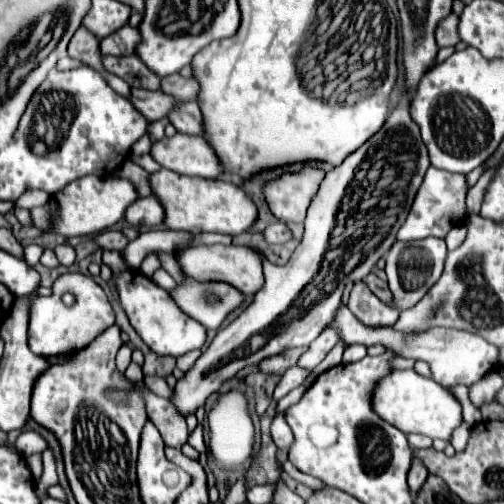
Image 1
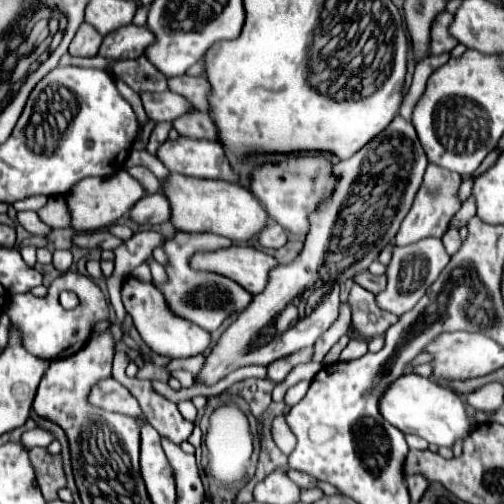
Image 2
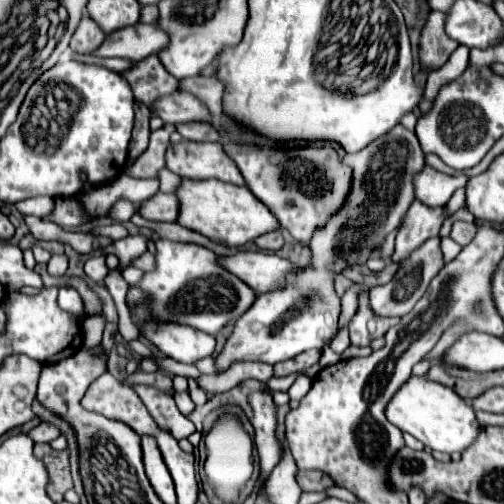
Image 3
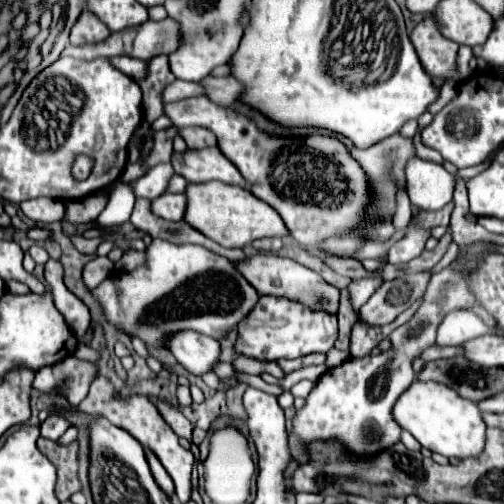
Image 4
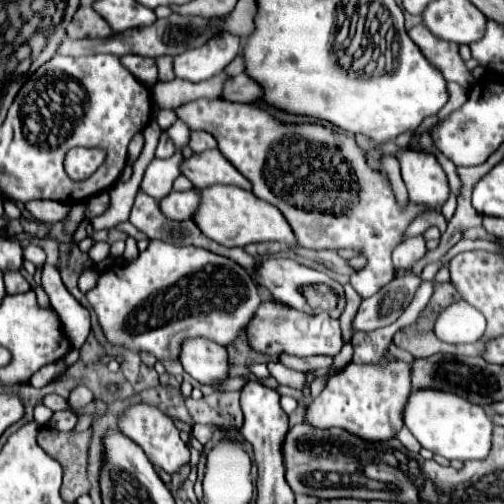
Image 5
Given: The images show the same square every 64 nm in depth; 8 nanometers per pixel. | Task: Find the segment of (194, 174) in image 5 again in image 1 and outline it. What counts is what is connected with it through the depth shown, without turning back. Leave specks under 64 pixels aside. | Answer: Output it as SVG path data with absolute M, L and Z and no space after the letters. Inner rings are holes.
M174 134L172 138L164 136L162 140L152 144L150 156L172 172L184 176L200 176L200 178L218 178L222 176L222 164L206 138Z

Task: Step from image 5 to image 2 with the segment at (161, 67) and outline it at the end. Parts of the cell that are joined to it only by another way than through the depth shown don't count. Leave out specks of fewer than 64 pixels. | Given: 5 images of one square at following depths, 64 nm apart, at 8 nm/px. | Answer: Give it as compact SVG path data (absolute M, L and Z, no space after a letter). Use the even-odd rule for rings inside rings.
M144 56L136 60L110 60L106 70L116 74L118 80L124 80L135 92L165 92L168 90L166 76L158 72Z

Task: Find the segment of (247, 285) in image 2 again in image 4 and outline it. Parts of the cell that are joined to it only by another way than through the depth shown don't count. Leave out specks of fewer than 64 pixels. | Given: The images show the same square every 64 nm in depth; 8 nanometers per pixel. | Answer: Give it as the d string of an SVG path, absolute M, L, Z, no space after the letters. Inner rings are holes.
M256 254L256 256L248 256L248 260L240 260L234 262L238 272L244 274L244 278L258 290L258 294L272 294L272 296L286 296L292 300L298 300L306 306L314 306L314 308L328 308L330 312L338 310L338 298L340 292L326 284L316 272L308 270L306 266L290 260L290 258L282 258L276 254Z

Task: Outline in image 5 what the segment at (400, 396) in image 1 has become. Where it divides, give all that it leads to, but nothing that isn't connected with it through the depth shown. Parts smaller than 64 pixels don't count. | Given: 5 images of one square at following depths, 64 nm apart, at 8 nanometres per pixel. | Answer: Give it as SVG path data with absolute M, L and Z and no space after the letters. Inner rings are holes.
M434 388L412 390L408 396L408 404L402 412L404 426L414 434L414 438L422 444L422 448L440 454L448 460L482 460L488 456L490 438L492 438L492 420L484 412L484 408L476 404L468 404L454 392L436 392Z

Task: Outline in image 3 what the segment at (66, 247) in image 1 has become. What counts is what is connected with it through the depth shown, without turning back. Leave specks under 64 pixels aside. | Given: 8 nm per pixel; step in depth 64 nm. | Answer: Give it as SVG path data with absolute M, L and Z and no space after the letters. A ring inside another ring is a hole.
M54 254L48 262L48 272L54 274L54 276L62 276L66 272L66 268L68 268L66 254Z

